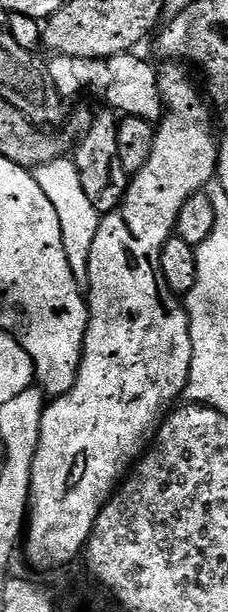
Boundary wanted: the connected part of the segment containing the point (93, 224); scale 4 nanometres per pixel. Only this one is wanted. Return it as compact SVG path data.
M66 156L57 158L46 165L35 167L32 173L45 196L52 201L53 207L56 208L56 214L60 219L62 243L68 255L69 266L73 268L78 279L85 279L86 266L90 262L92 242L96 238L96 232L99 231L101 213L95 210L88 196L84 193L82 180L80 180L73 159Z

